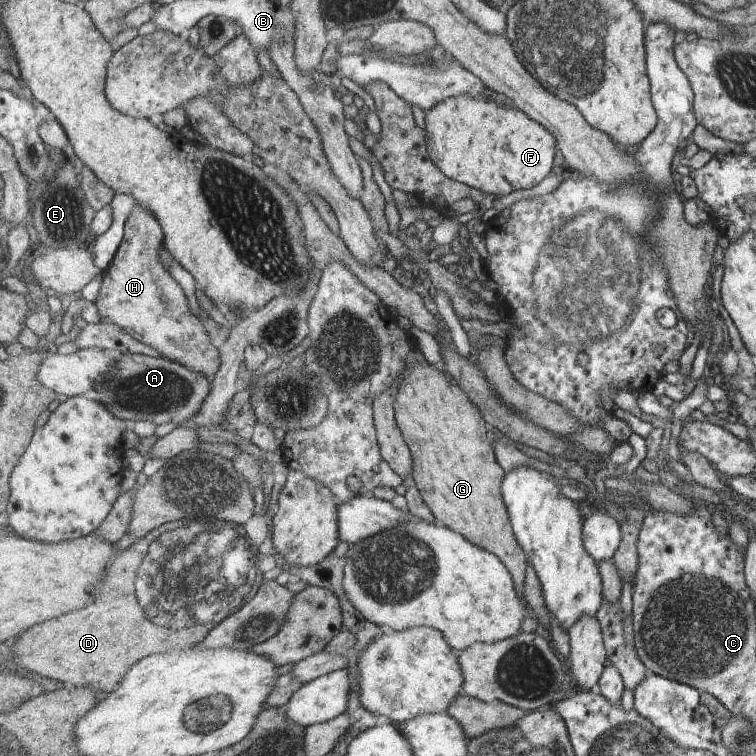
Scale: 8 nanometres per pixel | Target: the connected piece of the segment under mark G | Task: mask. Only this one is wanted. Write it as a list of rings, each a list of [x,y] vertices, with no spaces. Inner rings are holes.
[[[427,360],[419,364],[415,364],[413,368],[409,368],[403,378],[399,380],[399,384],[397,384],[395,393],[395,408],[396,408],[396,417],[399,423],[399,426],[402,430],[403,436],[411,449],[412,455],[414,456],[414,464],[412,470],[412,476],[415,478],[416,487],[420,491],[423,501],[428,505],[428,508],[431,510],[432,514],[436,518],[436,520],[441,520],[445,526],[449,526],[449,528],[453,528],[453,530],[457,530],[458,533],[462,533],[464,537],[467,537],[467,540],[470,540],[473,544],[478,545],[479,548],[483,548],[487,551],[490,551],[493,554],[496,554],[502,561],[503,564],[506,564],[507,568],[510,569],[511,576],[514,578],[515,588],[518,590],[519,595],[525,596],[525,590],[522,593],[521,588],[523,587],[523,582],[527,581],[527,568],[529,567],[528,556],[523,550],[523,546],[519,544],[518,537],[515,536],[515,530],[513,528],[513,522],[511,522],[510,512],[505,504],[503,493],[502,493],[502,482],[503,479],[506,478],[506,469],[499,466],[499,462],[495,460],[495,450],[493,448],[493,444],[491,444],[491,440],[489,440],[489,430],[487,430],[487,418],[483,416],[482,409],[479,408],[477,404],[473,400],[471,400],[471,396],[467,394],[467,390],[465,388],[461,388],[459,386],[459,382],[450,375],[447,370],[443,367],[442,364],[431,364]]]

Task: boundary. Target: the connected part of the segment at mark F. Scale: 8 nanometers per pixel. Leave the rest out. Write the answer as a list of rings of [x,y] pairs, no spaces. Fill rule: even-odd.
[[[451,96],[425,112],[425,130],[429,154],[441,172],[487,194],[494,193],[503,178],[513,188],[531,188],[556,172],[555,134],[526,112],[503,108],[491,98]]]

